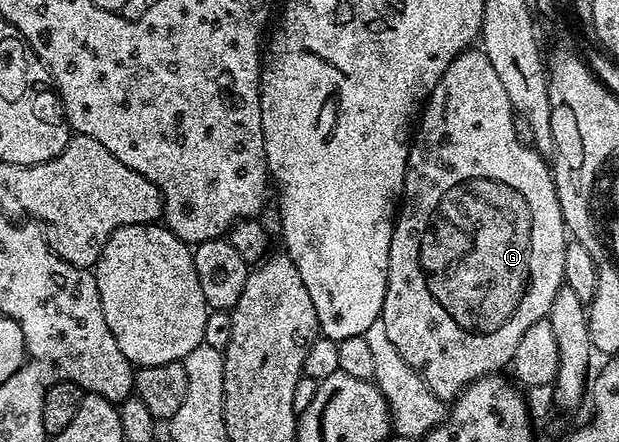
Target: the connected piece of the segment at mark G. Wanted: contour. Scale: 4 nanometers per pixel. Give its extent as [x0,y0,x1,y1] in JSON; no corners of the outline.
[381,47,569,403]

